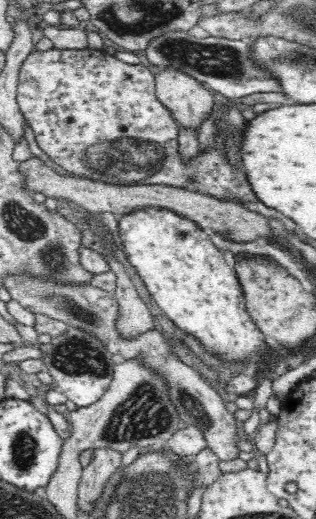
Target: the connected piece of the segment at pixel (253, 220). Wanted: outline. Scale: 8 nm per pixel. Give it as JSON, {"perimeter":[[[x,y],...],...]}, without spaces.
{"perimeter":[[[35,156],[20,162],[17,169],[23,175],[23,184],[21,185],[27,193],[43,192],[49,198],[65,198],[65,200],[71,200],[71,202],[86,208],[89,212],[110,212],[126,215],[149,207],[164,208],[175,212],[181,217],[191,219],[200,228],[209,228],[211,232],[218,234],[231,233],[232,240],[236,242],[251,242],[258,237],[266,238],[269,241],[273,240],[272,228],[267,226],[268,219],[260,213],[243,207],[243,204],[237,201],[215,198],[197,192],[193,188],[152,184],[115,186],[69,174],[61,175]]]}

